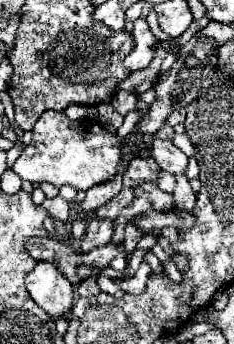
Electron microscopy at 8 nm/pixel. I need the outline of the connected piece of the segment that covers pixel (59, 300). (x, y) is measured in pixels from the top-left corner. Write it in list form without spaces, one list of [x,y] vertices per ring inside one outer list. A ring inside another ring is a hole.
[[[36,261],[36,267],[26,275],[26,289],[52,319],[68,315],[74,305],[72,283],[50,261]]]

